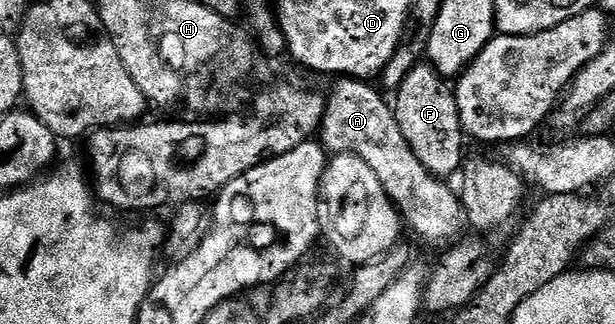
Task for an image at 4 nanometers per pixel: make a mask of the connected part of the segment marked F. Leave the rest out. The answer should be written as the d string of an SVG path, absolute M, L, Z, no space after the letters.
M419 62L395 90L391 107L407 145L433 176L456 177L463 168L467 137L461 127L454 89L429 62Z

